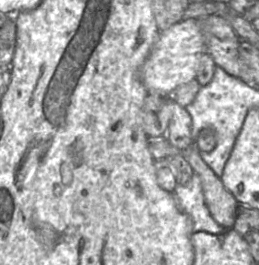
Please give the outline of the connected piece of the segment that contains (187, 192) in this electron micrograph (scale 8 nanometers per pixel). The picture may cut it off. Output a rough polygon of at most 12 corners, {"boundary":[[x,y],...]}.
{"boundary":[[198,174],[177,184],[181,211],[194,232],[228,230],[211,215]]}

